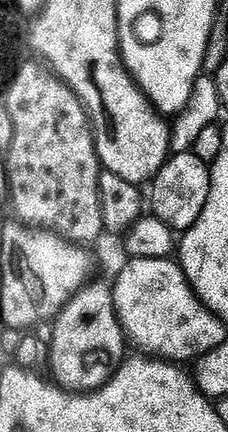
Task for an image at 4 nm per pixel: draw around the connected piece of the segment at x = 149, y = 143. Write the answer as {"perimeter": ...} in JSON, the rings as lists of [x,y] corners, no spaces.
{"perimeter":[[[124,80],[124,92],[104,92],[102,100],[108,100],[107,116],[116,116],[116,128],[120,128],[120,144],[124,148],[104,148],[101,165],[118,174],[118,178],[126,178],[126,182],[147,185],[169,160],[172,136],[169,122],[156,113],[159,112],[157,105],[145,96],[135,80]]]}

